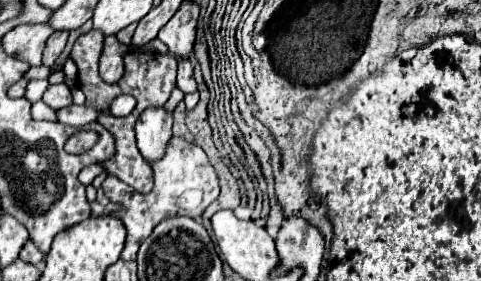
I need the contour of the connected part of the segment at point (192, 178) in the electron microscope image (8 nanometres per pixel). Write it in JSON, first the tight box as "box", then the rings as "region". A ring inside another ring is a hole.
{"box":[102,137,220,261],"region":[[[172,137],[168,141],[168,151],[164,153],[162,159],[154,161],[152,163],[152,171],[154,171],[154,187],[148,195],[140,195],[136,193],[130,185],[120,181],[114,175],[107,175],[106,179],[102,183],[104,193],[108,195],[108,199],[112,203],[118,203],[120,209],[118,211],[112,211],[110,215],[112,217],[118,217],[126,231],[128,231],[128,237],[126,237],[126,247],[122,251],[122,259],[124,261],[132,261],[136,259],[136,253],[138,253],[138,247],[142,245],[142,241],[154,231],[154,227],[168,219],[168,217],[192,217],[192,219],[198,219],[204,209],[218,197],[220,189],[218,189],[218,177],[216,177],[216,171],[208,159],[208,155],[202,151],[202,147],[198,147],[196,143],[188,143],[180,137]],[[190,189],[198,189],[202,191],[202,201],[198,207],[192,207],[192,209],[184,209],[184,205],[180,203],[180,197],[190,191]]]}

